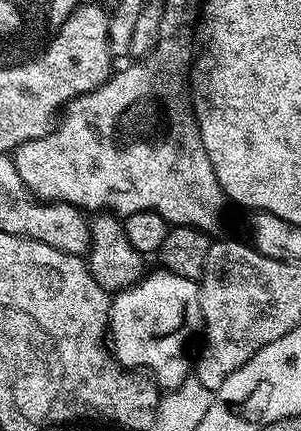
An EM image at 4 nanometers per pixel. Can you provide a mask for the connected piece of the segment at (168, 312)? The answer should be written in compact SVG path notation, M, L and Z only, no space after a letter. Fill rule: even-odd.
M164 270L156 271L150 271L134 288L112 297L107 336L113 357L122 368L144 370L162 389L175 390L191 372L185 347L203 328L201 290L198 281L179 278L179 274Z

